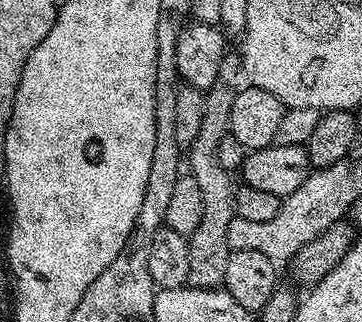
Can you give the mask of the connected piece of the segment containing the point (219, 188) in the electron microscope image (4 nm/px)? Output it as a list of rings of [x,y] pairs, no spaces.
[[[236,52],[225,53],[222,64],[218,68],[218,77],[214,84],[204,91],[204,111],[202,112],[202,128],[198,136],[194,136],[194,144],[186,150],[186,170],[198,180],[198,188],[202,188],[202,224],[187,235],[188,251],[190,252],[190,272],[187,285],[220,288],[226,276],[226,260],[230,253],[228,233],[230,220],[236,216],[237,183],[232,183],[233,175],[218,161],[218,143],[222,136],[229,134],[230,111],[234,108],[234,100],[242,88],[242,67],[240,55]]]

